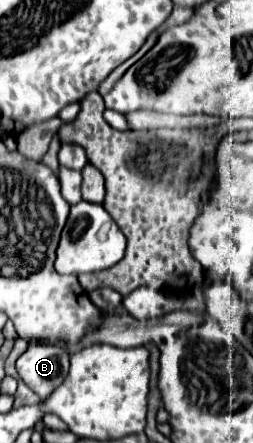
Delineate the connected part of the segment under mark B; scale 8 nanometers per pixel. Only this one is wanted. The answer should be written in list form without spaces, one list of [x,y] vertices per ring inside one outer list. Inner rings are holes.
[[[30,346],[18,360],[16,370],[22,382],[38,396],[46,398],[68,374],[70,354],[56,346]]]

